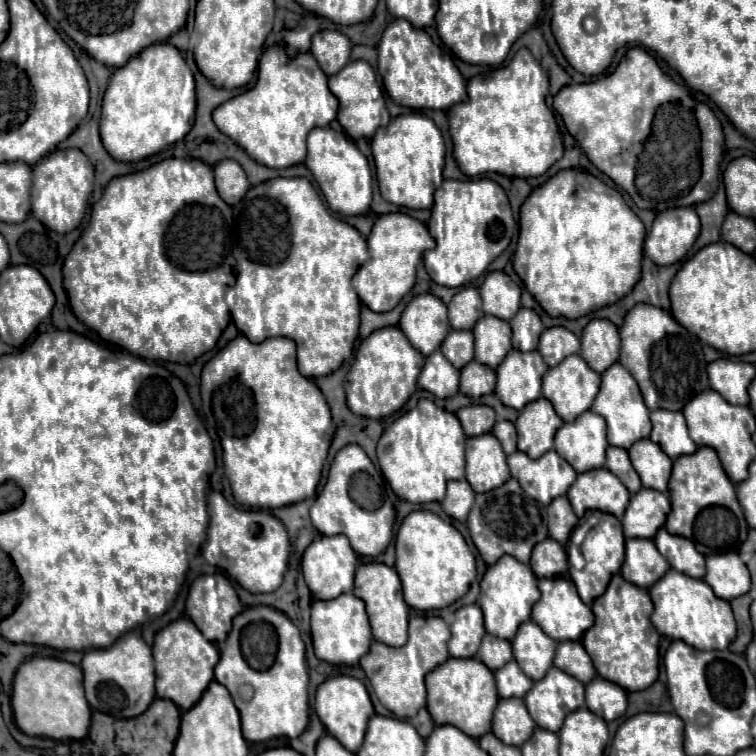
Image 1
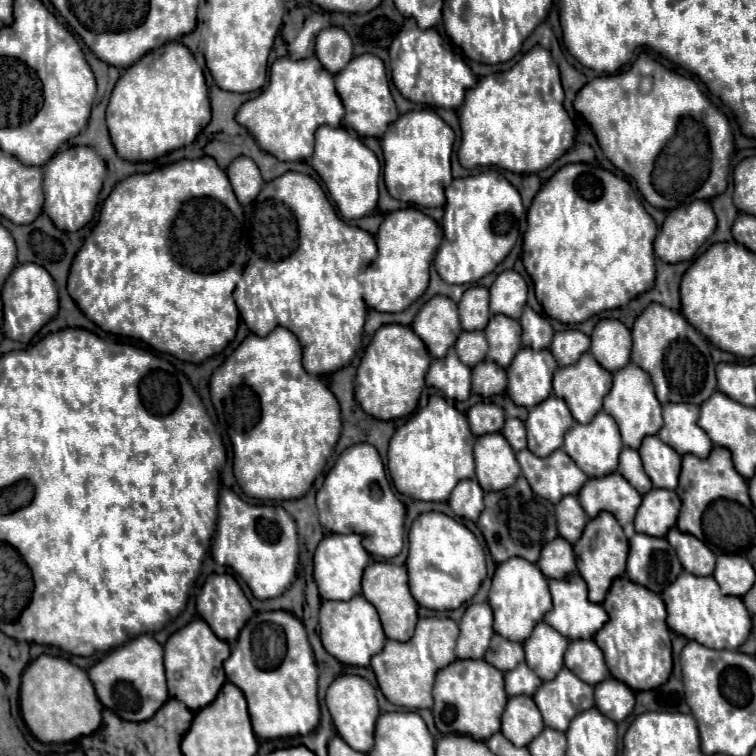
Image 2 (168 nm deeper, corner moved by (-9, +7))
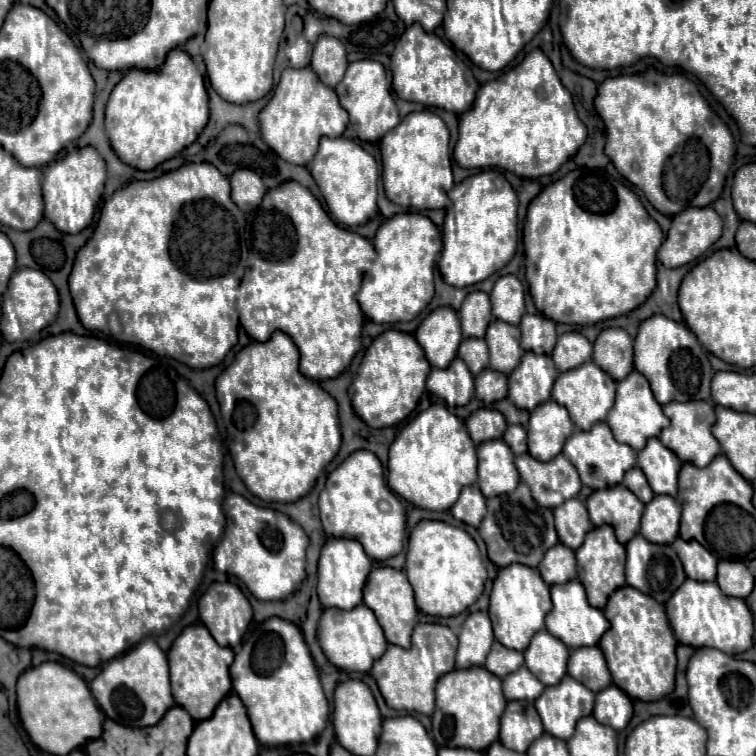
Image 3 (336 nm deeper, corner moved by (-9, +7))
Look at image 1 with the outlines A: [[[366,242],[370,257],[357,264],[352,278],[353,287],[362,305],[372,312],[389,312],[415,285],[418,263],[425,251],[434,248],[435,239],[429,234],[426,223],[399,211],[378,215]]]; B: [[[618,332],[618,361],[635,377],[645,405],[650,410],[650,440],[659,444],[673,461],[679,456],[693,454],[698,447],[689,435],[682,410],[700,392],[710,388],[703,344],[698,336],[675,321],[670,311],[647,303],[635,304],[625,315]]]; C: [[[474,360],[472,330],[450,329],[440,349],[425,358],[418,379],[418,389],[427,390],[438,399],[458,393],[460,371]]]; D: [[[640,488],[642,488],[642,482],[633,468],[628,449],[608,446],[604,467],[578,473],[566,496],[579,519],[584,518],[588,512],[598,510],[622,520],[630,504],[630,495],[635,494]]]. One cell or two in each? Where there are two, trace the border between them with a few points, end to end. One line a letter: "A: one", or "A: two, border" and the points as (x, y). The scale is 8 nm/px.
A: one
B: two, border (650, 411), (658, 408), (681, 411)
C: two, border (440, 349), (449, 360), (459, 371)
D: two, border (604, 467), (612, 471), (622, 481), (630, 494)

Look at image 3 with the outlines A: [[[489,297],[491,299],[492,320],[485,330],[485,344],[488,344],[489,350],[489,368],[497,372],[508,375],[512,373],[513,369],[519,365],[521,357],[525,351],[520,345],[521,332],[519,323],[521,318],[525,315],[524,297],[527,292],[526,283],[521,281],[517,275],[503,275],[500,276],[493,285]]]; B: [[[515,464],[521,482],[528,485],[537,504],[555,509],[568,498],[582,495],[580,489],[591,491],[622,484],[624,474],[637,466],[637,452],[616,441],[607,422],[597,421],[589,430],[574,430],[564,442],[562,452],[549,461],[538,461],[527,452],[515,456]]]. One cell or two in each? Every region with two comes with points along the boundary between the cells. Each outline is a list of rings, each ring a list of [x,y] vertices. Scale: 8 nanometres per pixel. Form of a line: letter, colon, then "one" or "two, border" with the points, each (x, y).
A: two, border (493, 318), (497, 317), (518, 326)
B: two, border (562, 452), (575, 466), (584, 488)

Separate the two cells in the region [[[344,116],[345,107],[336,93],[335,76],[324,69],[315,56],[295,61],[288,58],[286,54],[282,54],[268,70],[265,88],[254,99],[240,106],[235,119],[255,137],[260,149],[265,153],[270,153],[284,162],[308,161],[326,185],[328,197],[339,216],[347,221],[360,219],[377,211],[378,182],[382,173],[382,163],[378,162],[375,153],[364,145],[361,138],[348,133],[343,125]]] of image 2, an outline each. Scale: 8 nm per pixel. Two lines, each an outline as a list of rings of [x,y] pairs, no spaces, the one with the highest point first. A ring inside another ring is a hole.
[[[282,54],[268,70],[265,88],[254,99],[250,99],[240,106],[235,119],[255,137],[260,149],[265,153],[270,153],[276,159],[284,162],[307,162],[314,151],[316,130],[321,125],[339,127],[343,125],[344,116],[345,107],[336,93],[335,76],[324,69],[315,56],[295,61],[288,58],[286,54]]]
[[[321,125],[315,133],[315,147],[308,162],[320,175],[329,198],[343,220],[356,220],[377,211],[379,200],[378,185],[382,173],[379,163],[372,150],[364,145],[361,138],[348,133],[346,127]]]

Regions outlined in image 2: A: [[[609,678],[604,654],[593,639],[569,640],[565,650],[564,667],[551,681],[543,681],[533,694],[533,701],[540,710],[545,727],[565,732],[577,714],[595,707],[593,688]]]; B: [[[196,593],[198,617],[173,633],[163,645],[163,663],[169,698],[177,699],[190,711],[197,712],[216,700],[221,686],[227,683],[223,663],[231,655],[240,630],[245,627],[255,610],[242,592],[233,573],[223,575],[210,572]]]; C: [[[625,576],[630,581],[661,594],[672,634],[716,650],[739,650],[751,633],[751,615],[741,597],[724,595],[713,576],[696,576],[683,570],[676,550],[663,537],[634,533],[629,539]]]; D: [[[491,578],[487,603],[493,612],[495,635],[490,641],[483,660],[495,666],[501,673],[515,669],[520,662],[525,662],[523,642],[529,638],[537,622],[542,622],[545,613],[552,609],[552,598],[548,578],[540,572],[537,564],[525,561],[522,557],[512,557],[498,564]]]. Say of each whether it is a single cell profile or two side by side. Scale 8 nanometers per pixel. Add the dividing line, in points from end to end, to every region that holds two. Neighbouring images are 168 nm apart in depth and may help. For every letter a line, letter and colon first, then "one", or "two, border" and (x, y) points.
A: two, border (564, 666), (579, 677), (593, 687)
B: two, border (198, 617), (219, 638), (226, 640), (231, 645)
C: two, border (683, 570), (671, 582), (660, 593)
D: two, border (495, 634), (497, 633), (509, 640), (518, 641), (522, 644)

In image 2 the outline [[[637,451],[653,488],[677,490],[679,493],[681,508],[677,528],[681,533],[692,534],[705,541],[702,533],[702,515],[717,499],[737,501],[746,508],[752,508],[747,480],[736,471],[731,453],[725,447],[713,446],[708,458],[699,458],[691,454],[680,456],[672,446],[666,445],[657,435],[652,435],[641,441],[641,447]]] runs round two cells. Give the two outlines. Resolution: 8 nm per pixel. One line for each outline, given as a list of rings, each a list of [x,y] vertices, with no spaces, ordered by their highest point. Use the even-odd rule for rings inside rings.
[[[657,435],[644,438],[637,450],[653,488],[677,490],[681,456]]]
[[[713,446],[708,458],[699,458],[691,454],[681,456],[677,492],[681,499],[677,528],[681,533],[692,534],[703,541],[705,536],[702,533],[702,515],[711,503],[716,502],[717,499],[728,499],[737,501],[746,508],[752,508],[747,480],[736,471],[731,453],[725,447]]]

